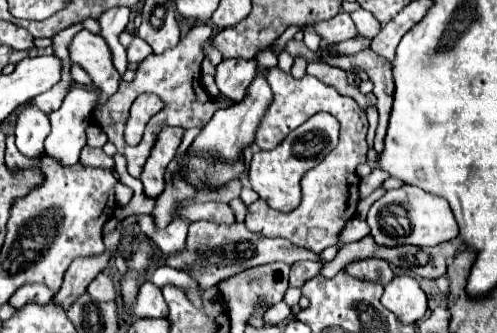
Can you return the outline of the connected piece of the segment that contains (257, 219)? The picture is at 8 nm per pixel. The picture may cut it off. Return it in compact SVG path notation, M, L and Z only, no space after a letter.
M278 67L272 71L266 71L266 79L272 87L274 101L268 109L268 113L262 119L262 125L256 133L256 145L260 149L274 149L280 145L280 141L294 131L300 123L304 123L310 115L316 111L328 111L340 121L340 143L338 149L332 151L332 155L326 157L324 163L320 163L320 171L316 171L316 177L304 177L302 185L302 201L296 209L282 213L272 209L266 201L258 199L248 205L246 213L246 227L256 233L264 233L270 237L282 237L292 241L294 245L302 245L314 253L320 253L322 249L336 243L336 237L344 223L354 217L356 205L348 205L348 175L356 171L360 163L366 163L366 133L368 133L368 119L364 109L352 99L340 95L334 87L324 85L312 75L304 75L302 79L294 79L288 73L282 73Z

